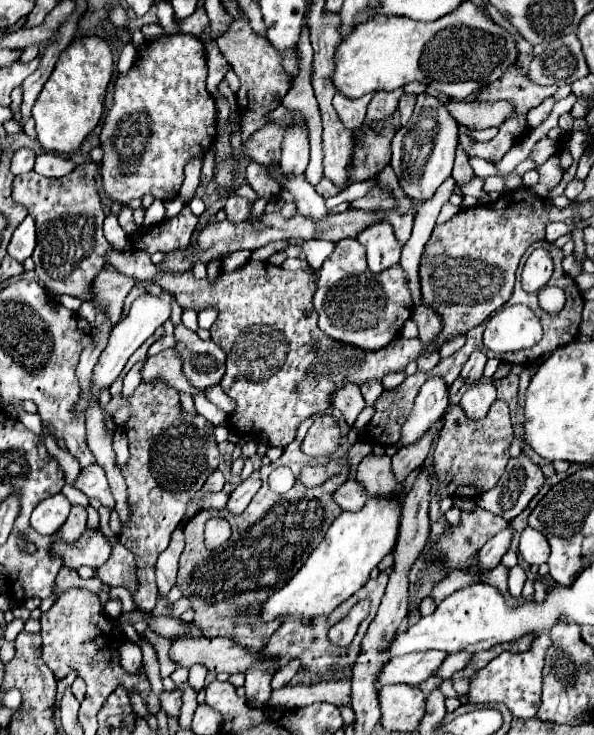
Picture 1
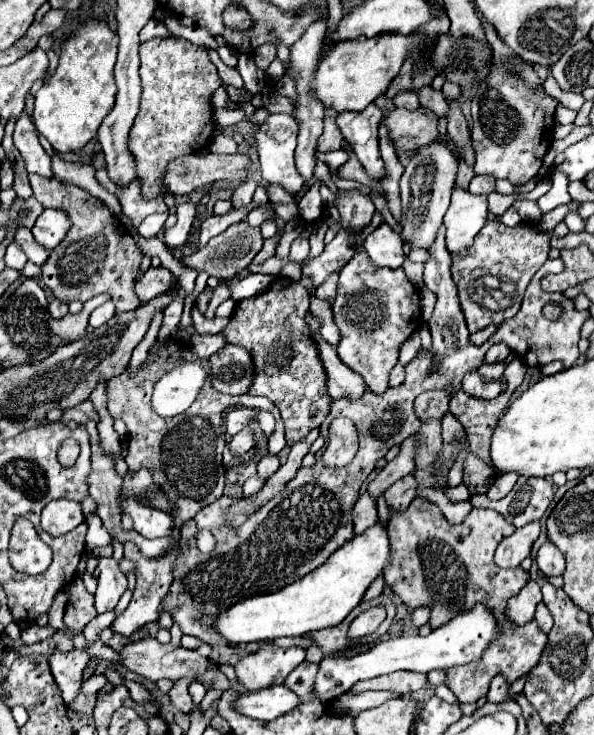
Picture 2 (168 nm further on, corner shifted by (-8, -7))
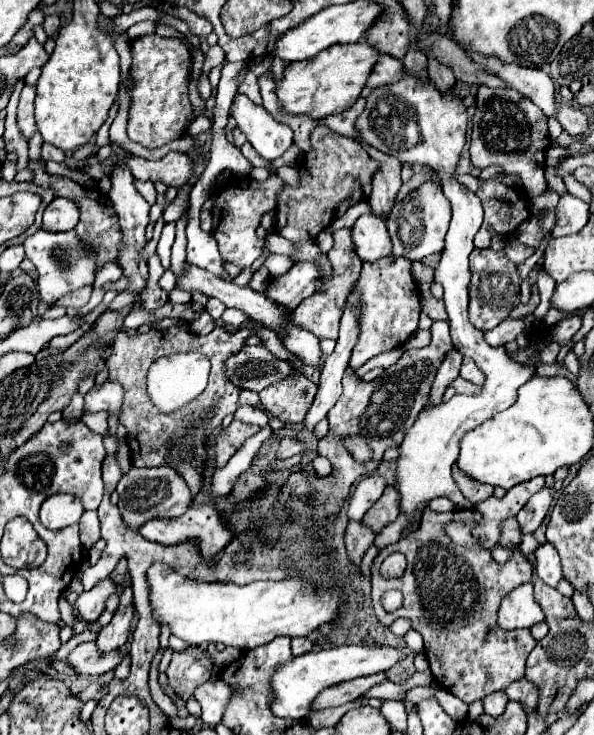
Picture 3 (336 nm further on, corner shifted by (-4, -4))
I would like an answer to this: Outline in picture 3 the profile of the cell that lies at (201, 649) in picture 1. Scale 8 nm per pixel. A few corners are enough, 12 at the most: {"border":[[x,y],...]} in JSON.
{"border":[[80,643],[64,661],[80,675],[112,671],[124,653]]}

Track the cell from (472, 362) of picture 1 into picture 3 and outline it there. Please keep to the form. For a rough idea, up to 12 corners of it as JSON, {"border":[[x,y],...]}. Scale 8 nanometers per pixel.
{"border":[[506,317],[484,333],[488,345],[498,347],[524,331],[522,319]]}

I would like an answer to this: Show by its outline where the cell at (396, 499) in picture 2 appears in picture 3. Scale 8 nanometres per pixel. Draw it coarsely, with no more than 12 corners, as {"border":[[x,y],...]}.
{"border":[[394,487],[368,509],[362,523],[380,533],[398,517]]}

